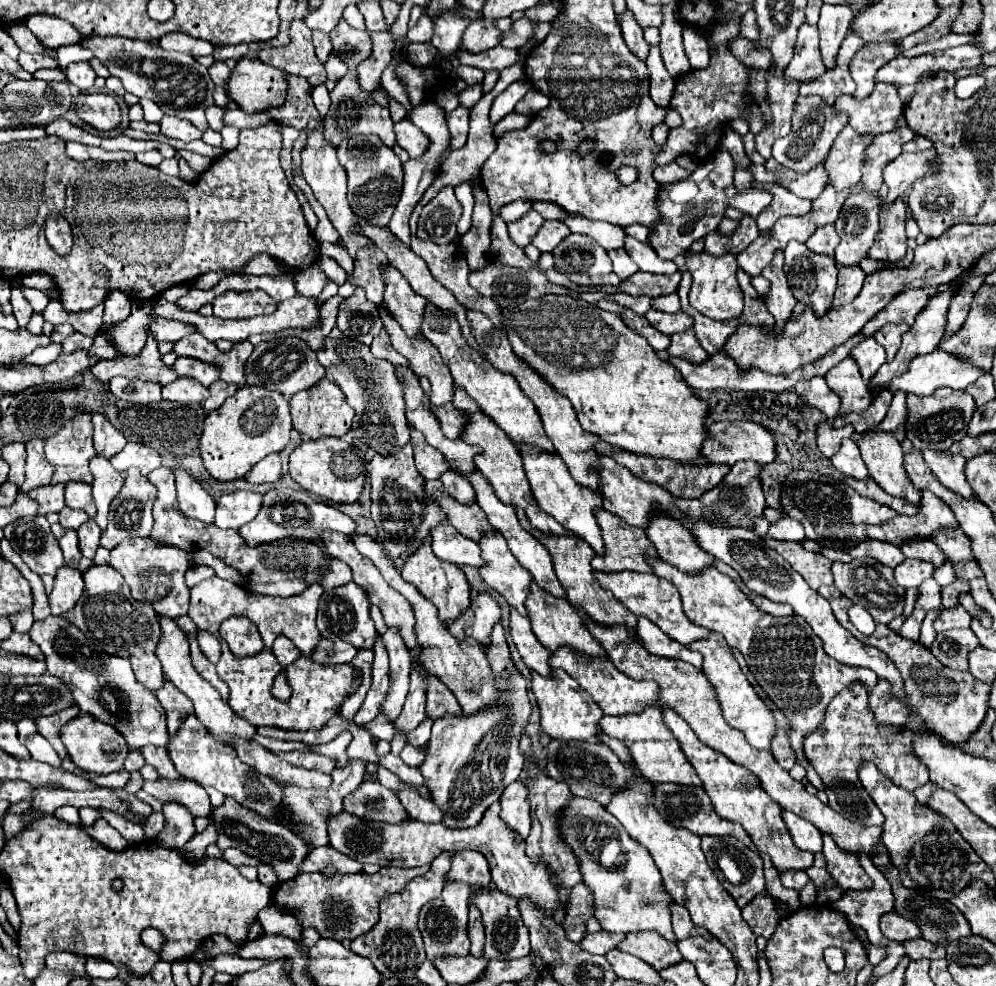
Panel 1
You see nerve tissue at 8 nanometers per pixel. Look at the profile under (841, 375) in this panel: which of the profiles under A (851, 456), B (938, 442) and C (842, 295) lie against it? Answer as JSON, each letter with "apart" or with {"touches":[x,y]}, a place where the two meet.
{"A":"apart","B":"apart","C":"apart"}

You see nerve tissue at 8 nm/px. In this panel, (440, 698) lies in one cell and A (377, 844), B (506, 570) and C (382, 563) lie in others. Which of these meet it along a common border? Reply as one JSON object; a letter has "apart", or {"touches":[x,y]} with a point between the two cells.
{"A":"apart","B":"apart","C":{"touches":[449,689]}}

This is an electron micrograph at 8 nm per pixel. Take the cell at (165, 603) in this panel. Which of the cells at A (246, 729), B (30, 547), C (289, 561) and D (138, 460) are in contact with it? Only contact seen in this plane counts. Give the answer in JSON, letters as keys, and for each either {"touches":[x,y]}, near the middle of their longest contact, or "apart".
{"A":{"touches":[167,617]},"B":"apart","C":{"touches":[170,544]},"D":"apart"}

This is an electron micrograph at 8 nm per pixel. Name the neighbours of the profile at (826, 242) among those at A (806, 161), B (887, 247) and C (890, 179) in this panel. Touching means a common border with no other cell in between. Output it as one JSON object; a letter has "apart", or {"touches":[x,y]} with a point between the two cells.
{"A":"apart","B":"apart","C":"apart"}

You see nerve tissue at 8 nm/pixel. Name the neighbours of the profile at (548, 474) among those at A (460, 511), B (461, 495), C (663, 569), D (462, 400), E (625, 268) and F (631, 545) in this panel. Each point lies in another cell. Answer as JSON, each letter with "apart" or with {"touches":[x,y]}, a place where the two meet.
{"A":"apart","B":"apart","C":"apart","D":{"touches":[535,497]},"E":"apart","F":{"touches":[600,530]}}

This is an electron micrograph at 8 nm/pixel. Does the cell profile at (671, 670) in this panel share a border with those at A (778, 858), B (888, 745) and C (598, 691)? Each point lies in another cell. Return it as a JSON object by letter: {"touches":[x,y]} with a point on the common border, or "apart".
{"A":{"touches":[726,756]},"B":{"touches":[850,819]},"C":{"touches":[639,680]}}

